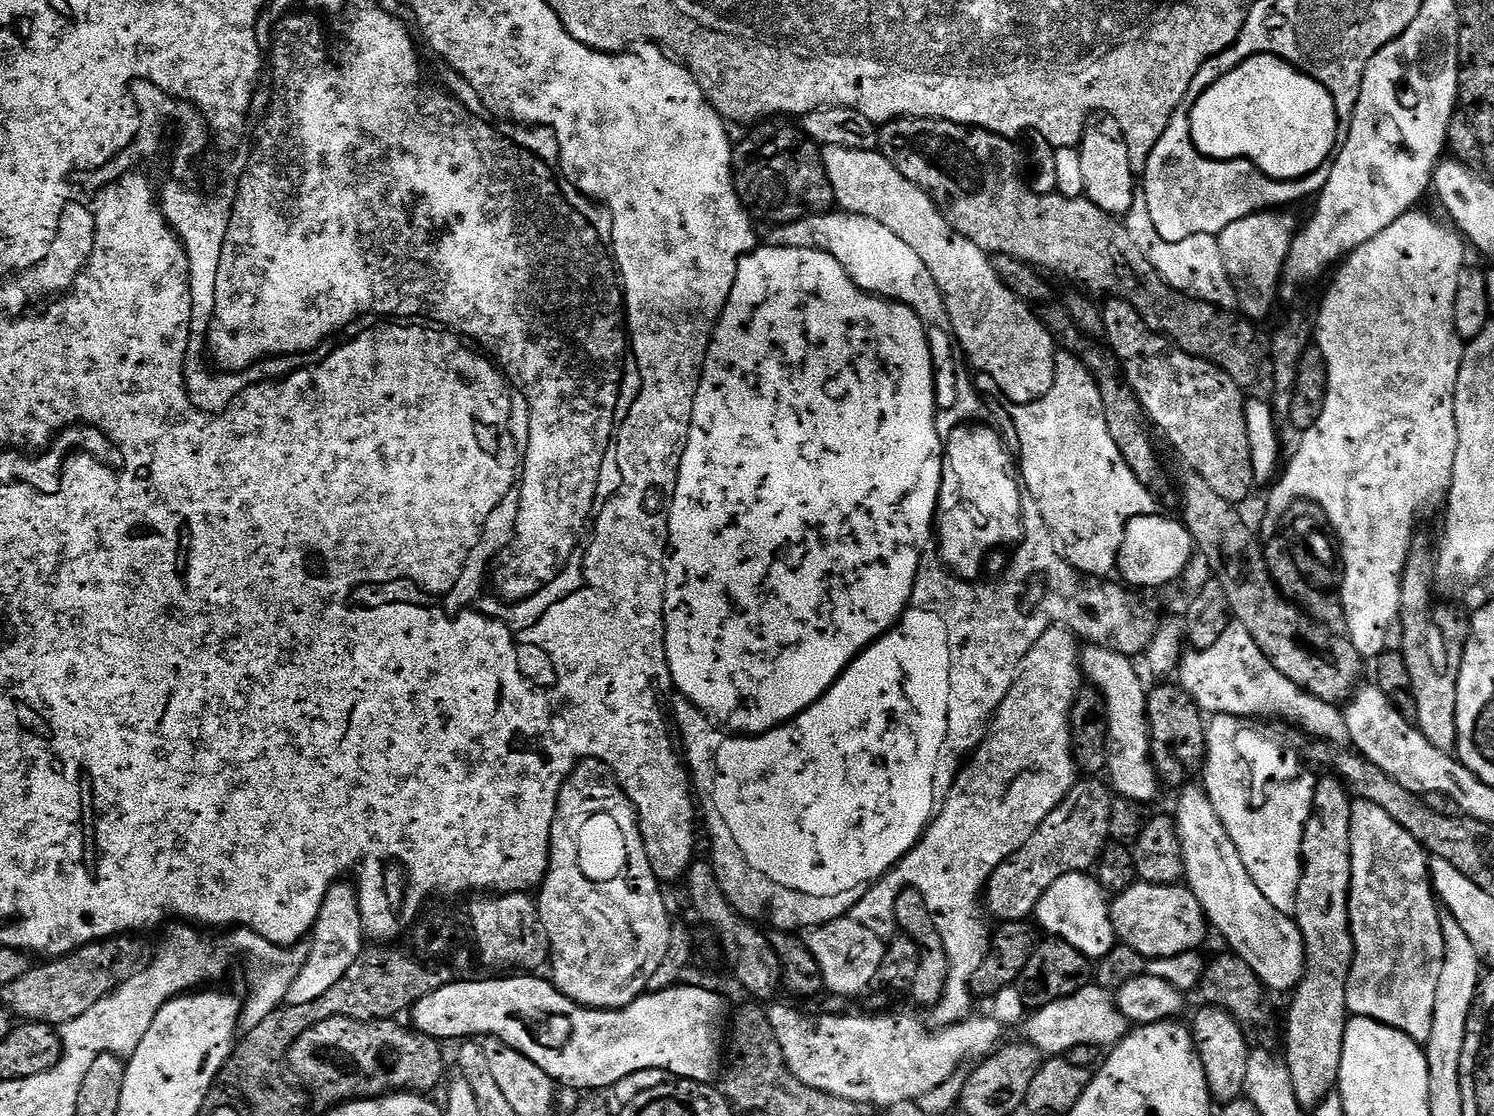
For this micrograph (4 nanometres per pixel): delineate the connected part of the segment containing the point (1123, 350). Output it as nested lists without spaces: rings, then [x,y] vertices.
[[[1119,298],[1109,299],[1105,304],[1108,305],[1102,308],[1103,339],[1108,339],[1107,347],[1118,361],[1147,419],[1164,431],[1173,450],[1184,459],[1183,467],[1187,471],[1197,472],[1218,498],[1243,505],[1254,481],[1244,417],[1246,396],[1240,385],[1209,360],[1186,354],[1171,340],[1153,332],[1132,304]]]

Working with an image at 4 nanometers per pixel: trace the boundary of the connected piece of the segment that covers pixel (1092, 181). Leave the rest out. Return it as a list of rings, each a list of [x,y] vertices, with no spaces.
[[[1104,116],[1095,124],[1089,123],[1078,151],[1082,158],[1084,196],[1113,218],[1127,217],[1130,206],[1138,199],[1138,180],[1132,174],[1130,154],[1122,130],[1113,116]]]

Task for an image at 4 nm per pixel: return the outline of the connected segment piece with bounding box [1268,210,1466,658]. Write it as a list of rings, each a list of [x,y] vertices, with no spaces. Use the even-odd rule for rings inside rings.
[[[1421,210],[1407,212],[1394,226],[1386,226],[1378,238],[1370,238],[1339,265],[1340,273],[1332,280],[1324,301],[1320,304],[1320,313],[1314,316],[1314,344],[1322,350],[1328,367],[1328,393],[1326,406],[1322,406],[1322,414],[1312,428],[1303,429],[1300,445],[1292,456],[1292,461],[1279,473],[1278,479],[1271,485],[1272,493],[1268,496],[1268,516],[1279,521],[1283,517],[1286,506],[1297,500],[1309,500],[1320,505],[1324,512],[1324,520],[1332,525],[1338,541],[1338,552],[1342,557],[1342,579],[1338,584],[1338,595],[1346,614],[1346,635],[1348,641],[1365,658],[1374,658],[1382,654],[1388,647],[1388,627],[1395,625],[1400,619],[1400,579],[1408,557],[1413,551],[1412,531],[1416,528],[1416,515],[1424,507],[1436,508],[1445,503],[1448,488],[1452,485],[1454,470],[1454,454],[1456,453],[1456,423],[1454,422],[1454,394],[1458,382],[1458,370],[1464,357],[1465,341],[1460,339],[1454,326],[1454,298],[1458,290],[1458,274],[1465,267],[1463,239],[1451,227],[1443,228],[1436,220],[1431,220]]]

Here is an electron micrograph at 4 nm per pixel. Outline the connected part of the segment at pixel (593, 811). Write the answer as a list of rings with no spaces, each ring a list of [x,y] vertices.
[[[580,760],[564,785],[560,787],[560,796],[556,799],[556,816],[552,819],[552,831],[548,842],[548,873],[545,874],[544,882],[538,889],[540,927],[544,939],[548,942],[550,969],[552,968],[550,979],[556,989],[586,1008],[624,1008],[639,996],[645,995],[651,974],[661,965],[662,958],[666,957],[674,925],[672,920],[668,921],[668,908],[664,905],[664,896],[660,893],[660,888],[661,881],[656,879],[650,866],[650,858],[646,854],[646,846],[640,833],[640,821],[636,819],[636,807],[628,800],[628,795],[612,775],[611,768],[607,768],[600,760]]]

